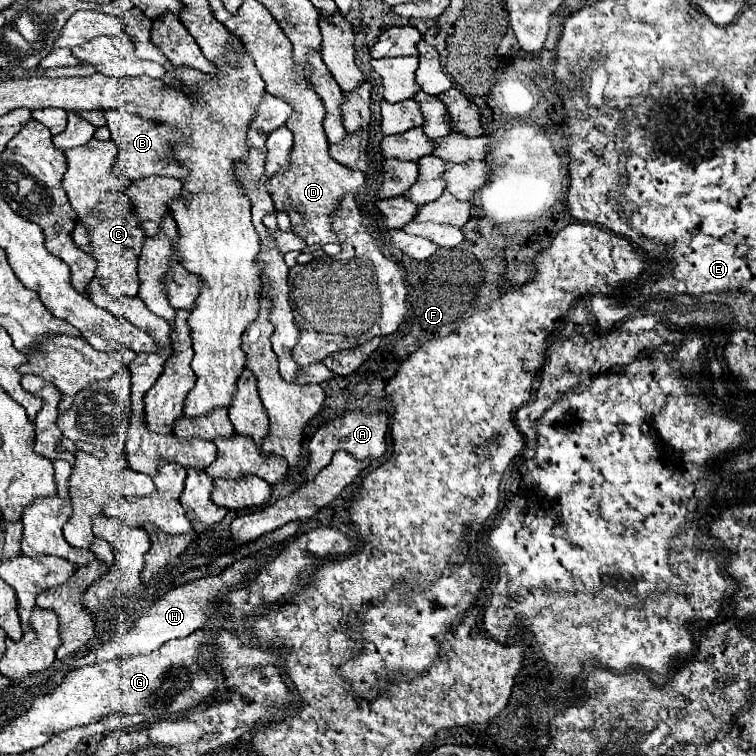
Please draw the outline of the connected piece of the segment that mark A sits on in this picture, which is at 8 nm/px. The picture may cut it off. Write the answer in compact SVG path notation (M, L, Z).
M355 410L355 412L347 412L345 416L339 416L335 420L331 420L329 424L321 426L311 442L309 442L309 448L307 448L307 466L305 466L305 474L307 478L313 478L319 474L321 468L325 468L333 454L343 450L359 460L377 460L385 454L387 450L387 442L385 442L385 434L387 434L387 424L389 424L389 418L385 412L377 412L377 414L365 414L361 410Z

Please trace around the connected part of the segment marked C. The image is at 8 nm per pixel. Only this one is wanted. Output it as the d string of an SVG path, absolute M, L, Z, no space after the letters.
M91 140L83 146L71 148L65 152L67 156L67 172L63 180L63 188L69 196L73 210L77 212L79 224L87 228L91 240L91 256L97 260L95 278L101 280L103 288L113 294L113 298L140 298L139 276L137 276L137 260L143 248L145 232L139 228L137 216L127 200L121 200L121 192L131 184L127 178L119 178L111 174L115 164L117 146L107 140Z

